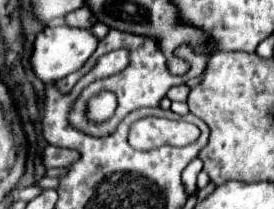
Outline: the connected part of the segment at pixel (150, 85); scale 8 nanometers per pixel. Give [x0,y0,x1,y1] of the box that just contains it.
[56,31,208,133]

